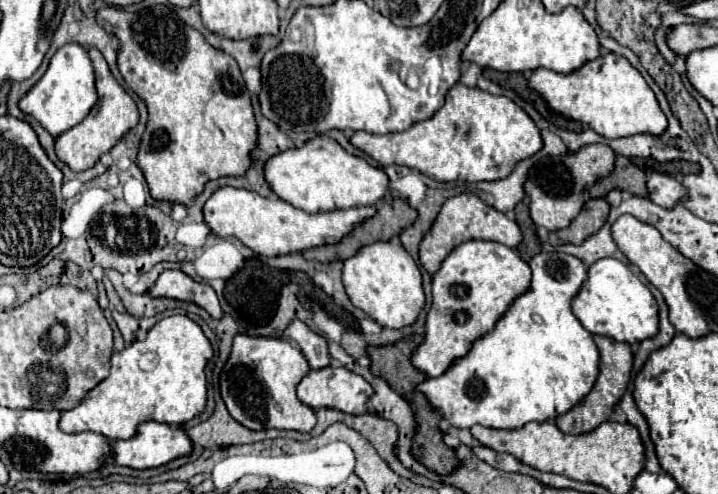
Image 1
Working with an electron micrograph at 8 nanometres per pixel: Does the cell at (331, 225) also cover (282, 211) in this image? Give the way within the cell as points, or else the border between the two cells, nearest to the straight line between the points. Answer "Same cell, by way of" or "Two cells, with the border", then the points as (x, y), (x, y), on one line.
Same cell, by way of (307, 222)

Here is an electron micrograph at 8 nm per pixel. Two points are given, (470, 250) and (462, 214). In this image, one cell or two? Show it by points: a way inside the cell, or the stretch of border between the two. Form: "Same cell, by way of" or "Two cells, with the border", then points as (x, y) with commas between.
Two cells, with the border (432, 274), (435, 274), (440, 269), (447, 255), (465, 241), (496, 241), (516, 250)

